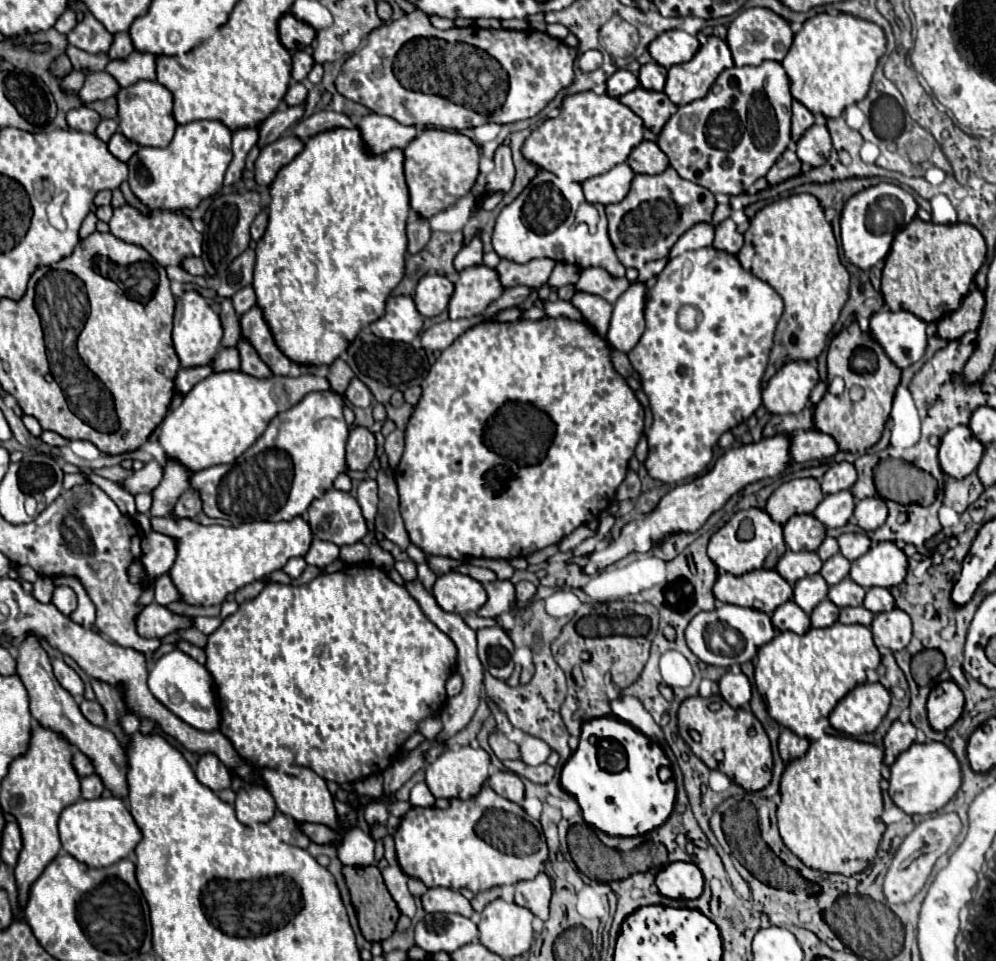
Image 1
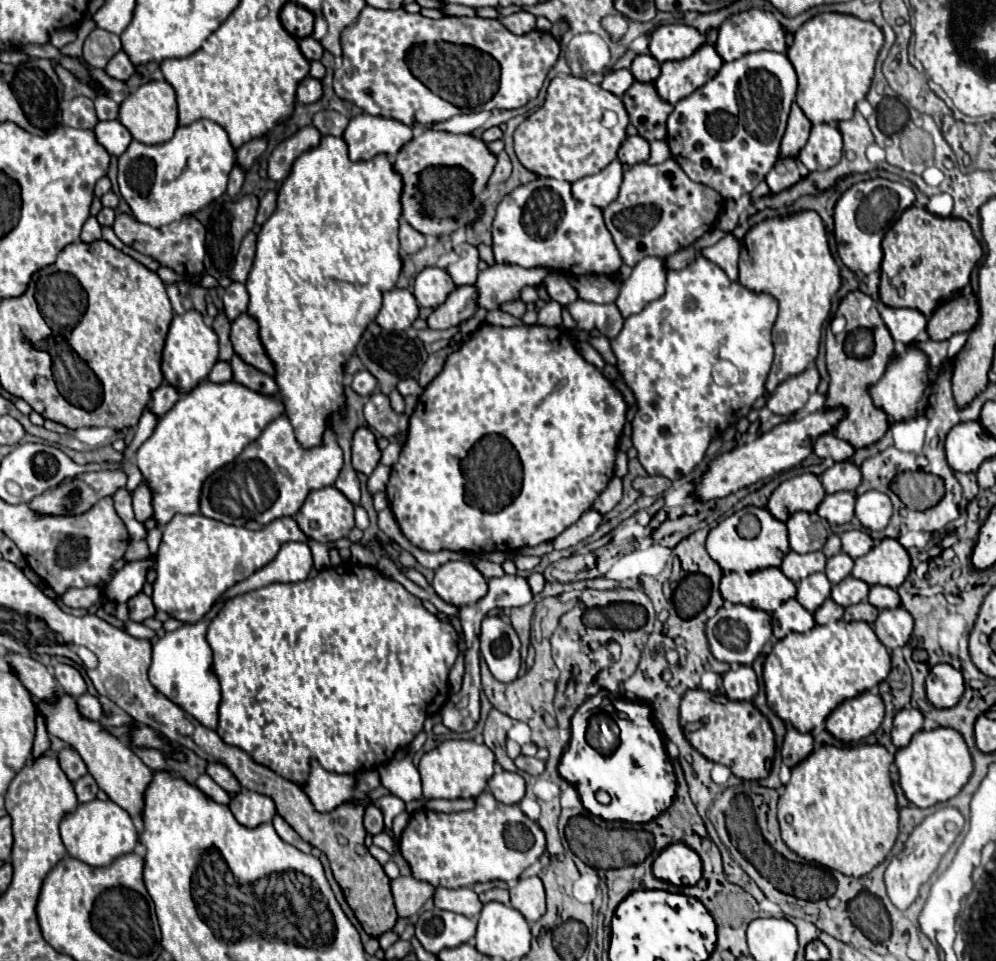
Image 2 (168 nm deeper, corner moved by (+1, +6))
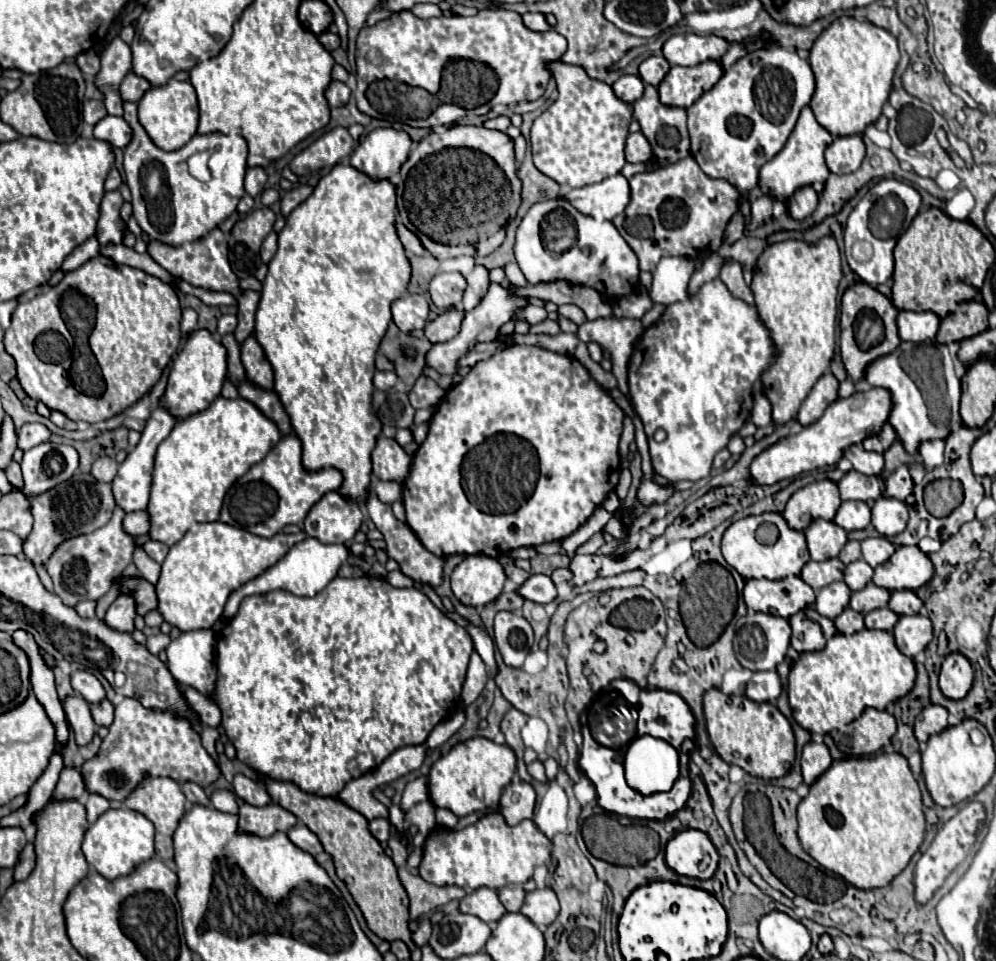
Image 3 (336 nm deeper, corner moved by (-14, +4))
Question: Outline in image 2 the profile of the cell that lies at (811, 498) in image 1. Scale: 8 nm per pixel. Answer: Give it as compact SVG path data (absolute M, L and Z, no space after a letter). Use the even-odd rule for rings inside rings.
M804 473L780 483L778 489L770 495L766 509L778 521L786 521L796 511L816 511L824 495L826 491L820 479L814 473Z

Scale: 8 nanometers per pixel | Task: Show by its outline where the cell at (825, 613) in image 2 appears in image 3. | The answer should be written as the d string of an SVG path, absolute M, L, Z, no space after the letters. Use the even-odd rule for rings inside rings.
M847 607L837 619L835 619L835 627L839 633L845 633L845 635L851 635L851 633L857 633L861 631L865 625L863 625L863 615L853 611L851 607Z

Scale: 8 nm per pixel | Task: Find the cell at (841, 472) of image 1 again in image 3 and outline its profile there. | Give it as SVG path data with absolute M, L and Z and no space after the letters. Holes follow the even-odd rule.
M849 471L839 483L839 491L841 491L841 499L843 501L875 501L881 497L879 491L879 479L877 477L867 477L863 473L857 471Z

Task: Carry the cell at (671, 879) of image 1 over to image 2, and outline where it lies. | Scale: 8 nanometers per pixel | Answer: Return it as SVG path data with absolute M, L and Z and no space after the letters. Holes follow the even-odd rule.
M684 843L668 845L652 863L652 871L658 879L676 887L696 885L702 877L702 861L696 851Z

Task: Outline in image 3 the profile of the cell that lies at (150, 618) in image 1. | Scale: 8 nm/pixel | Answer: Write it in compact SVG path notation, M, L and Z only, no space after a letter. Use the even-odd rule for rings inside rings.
M125 577L125 579L115 579L115 583L119 585L121 593L131 595L135 599L135 607L139 615L145 615L147 611L153 611L157 607L155 587L149 581L141 577Z

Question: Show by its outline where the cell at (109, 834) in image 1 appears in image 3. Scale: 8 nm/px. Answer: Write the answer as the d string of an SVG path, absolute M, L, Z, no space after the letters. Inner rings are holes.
M109 809L103 813L85 833L83 853L87 863L105 879L117 879L135 871L137 865L149 861L155 855L155 827L137 811L131 809Z

